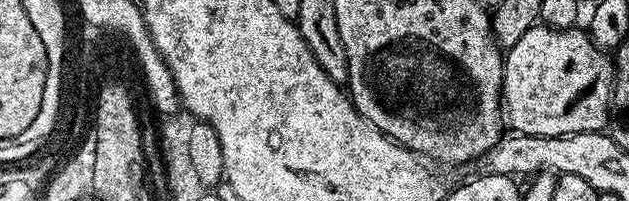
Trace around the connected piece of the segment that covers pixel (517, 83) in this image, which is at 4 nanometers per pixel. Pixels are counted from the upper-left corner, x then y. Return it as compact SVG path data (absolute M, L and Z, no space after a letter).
M536 25L517 45L506 48L501 106L512 132L557 137L603 131L608 126L613 63L592 43L586 30L579 30L558 31Z

